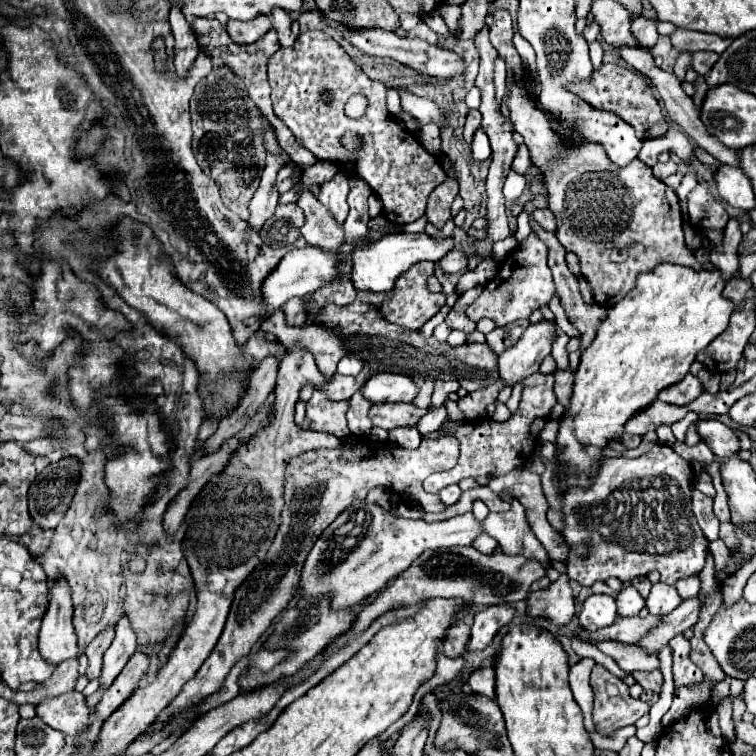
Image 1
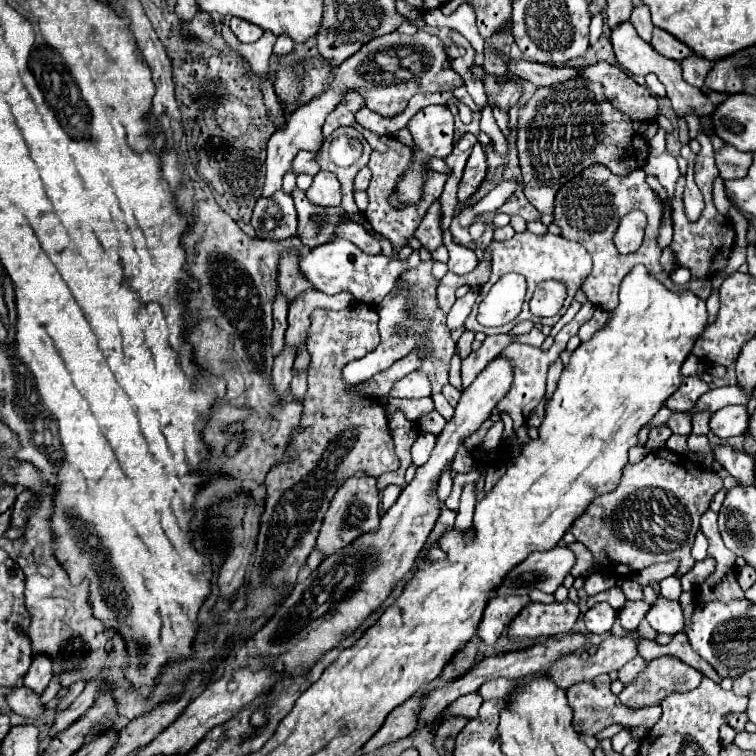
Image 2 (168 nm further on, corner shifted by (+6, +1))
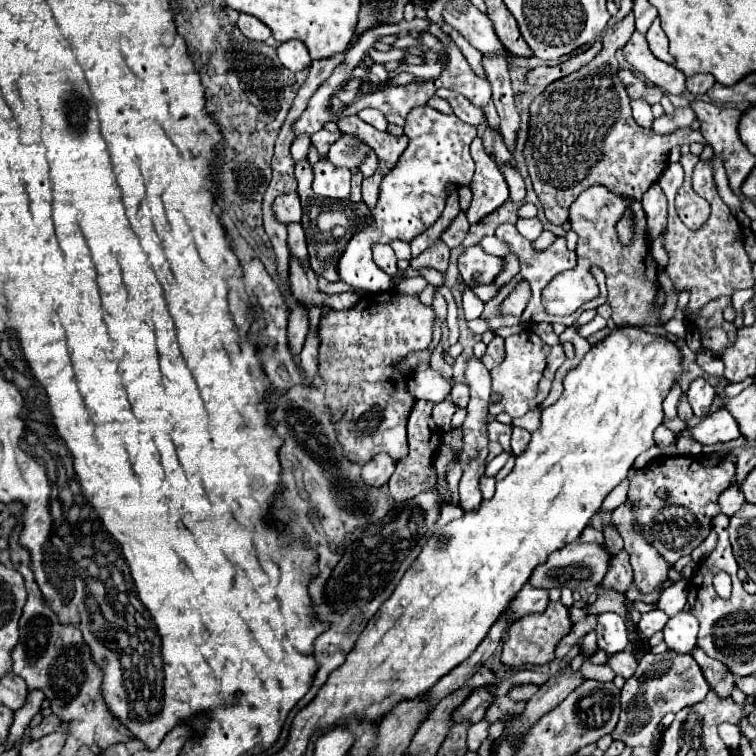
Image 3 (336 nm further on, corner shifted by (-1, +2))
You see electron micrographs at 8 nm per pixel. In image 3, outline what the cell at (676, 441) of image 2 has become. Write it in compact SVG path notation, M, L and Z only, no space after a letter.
M721 407L715 413L709 413L703 417L697 425L691 427L691 437L699 441L701 445L713 445L713 443L727 443L737 437L741 437L737 421L731 417L731 413Z

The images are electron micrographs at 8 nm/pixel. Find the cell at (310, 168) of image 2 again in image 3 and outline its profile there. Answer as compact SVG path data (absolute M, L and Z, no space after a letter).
M321 129L319 133L315 133L315 135L311 137L311 143L313 143L315 149L319 151L319 159L325 159L325 157L327 157L329 147L331 147L339 137L341 137L341 133L329 133L329 131L325 131L325 129Z

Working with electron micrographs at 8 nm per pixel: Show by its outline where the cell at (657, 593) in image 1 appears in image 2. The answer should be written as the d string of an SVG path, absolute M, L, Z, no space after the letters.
M658 598L652 610L646 614L646 620L658 634L676 636L684 630L684 614L676 600Z

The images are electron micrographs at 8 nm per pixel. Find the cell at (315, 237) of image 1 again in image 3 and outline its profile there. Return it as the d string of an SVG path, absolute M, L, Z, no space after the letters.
M373 245L373 255L375 255L375 263L391 277L395 277L397 273L397 257L393 253L393 249L389 245Z

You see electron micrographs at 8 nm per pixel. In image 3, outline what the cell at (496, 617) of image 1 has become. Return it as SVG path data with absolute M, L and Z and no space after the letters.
M523 585L523 589L515 595L503 617L507 617L507 623L513 623L521 615L545 611L547 603L549 603L549 593L545 589L533 589L531 585Z

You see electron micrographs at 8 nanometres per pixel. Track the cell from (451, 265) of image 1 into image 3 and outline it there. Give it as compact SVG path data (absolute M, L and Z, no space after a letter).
M479 245L475 247L467 247L461 255L459 255L459 273L463 275L465 283L469 287L473 285L481 285L481 283L491 283L497 273L503 267L503 259L485 253Z

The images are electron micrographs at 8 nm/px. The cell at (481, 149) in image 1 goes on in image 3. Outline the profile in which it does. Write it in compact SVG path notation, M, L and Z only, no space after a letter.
M479 137L471 143L471 157L473 157L477 169L475 169L475 175L471 181L473 199L467 209L467 219L469 219L469 223L477 223L481 217L495 211L499 205L503 205L507 201L509 187L505 183L503 173L495 165L495 161L491 161L491 155L485 153Z

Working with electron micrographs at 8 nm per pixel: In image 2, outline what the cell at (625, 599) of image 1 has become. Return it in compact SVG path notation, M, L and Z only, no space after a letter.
M640 600L640 602L626 602L626 606L618 614L618 620L620 620L620 624L626 630L636 630L638 624L640 624L640 620L646 616L646 612L650 608L652 606L648 602L644 602L644 600Z

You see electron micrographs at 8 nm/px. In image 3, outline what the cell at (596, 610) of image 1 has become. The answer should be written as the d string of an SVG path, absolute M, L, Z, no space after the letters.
M599 613L595 633L599 647L605 649L609 655L623 651L629 643L625 621L617 613Z

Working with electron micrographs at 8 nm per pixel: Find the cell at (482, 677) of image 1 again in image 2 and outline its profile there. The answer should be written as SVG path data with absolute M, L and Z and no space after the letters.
M496 678L496 680L488 680L478 692L482 694L484 700L490 700L490 698L508 698L514 690L516 690L516 682L512 680L506 680L506 678Z

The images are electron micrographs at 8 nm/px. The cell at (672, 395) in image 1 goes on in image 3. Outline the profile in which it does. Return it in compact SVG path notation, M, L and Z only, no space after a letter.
M697 377L695 381L691 381L687 389L687 401L693 407L695 417L705 417L709 413L713 399L715 399L715 389L709 381L705 381L703 377Z

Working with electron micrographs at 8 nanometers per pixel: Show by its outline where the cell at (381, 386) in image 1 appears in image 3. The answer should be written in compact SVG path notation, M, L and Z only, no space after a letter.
M427 369L427 371L415 373L413 377L409 377L407 387L415 399L425 399L425 401L437 403L437 401L443 401L445 397L449 397L451 381L445 381L441 377L441 373Z

